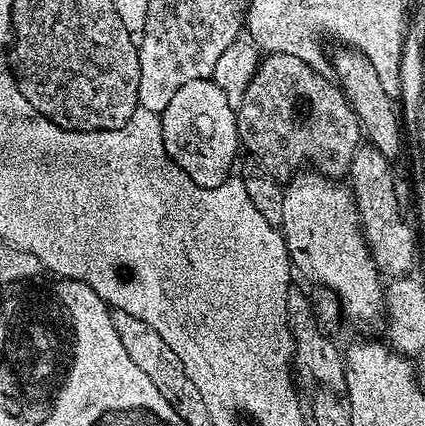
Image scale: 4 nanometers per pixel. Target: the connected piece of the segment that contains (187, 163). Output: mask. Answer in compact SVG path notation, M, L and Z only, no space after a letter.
M192 79L176 91L172 103L160 114L162 138L169 157L205 189L224 183L231 176L234 156L240 153L238 118L224 91L211 79Z

